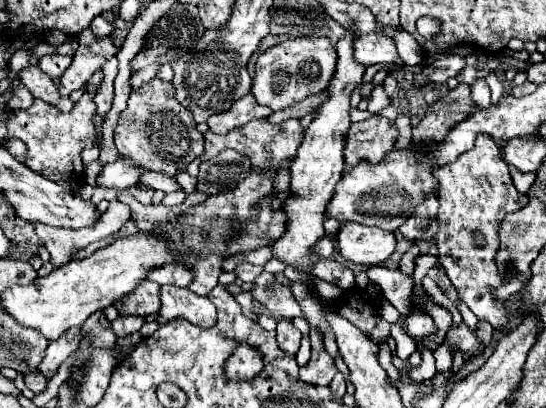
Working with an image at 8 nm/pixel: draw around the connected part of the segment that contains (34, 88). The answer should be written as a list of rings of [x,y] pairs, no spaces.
[[[27,67],[27,69],[23,69],[19,73],[19,77],[21,77],[23,85],[31,91],[31,95],[35,99],[43,99],[43,101],[47,101],[51,105],[57,105],[59,111],[63,111],[63,105],[67,105],[67,111],[69,111],[71,105],[75,105],[69,97],[67,99],[59,97],[55,83],[39,67]]]

